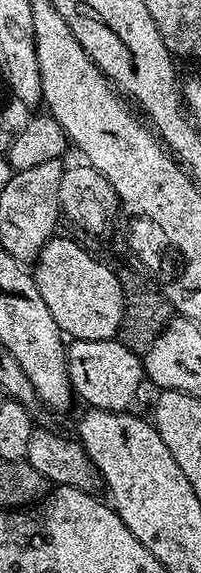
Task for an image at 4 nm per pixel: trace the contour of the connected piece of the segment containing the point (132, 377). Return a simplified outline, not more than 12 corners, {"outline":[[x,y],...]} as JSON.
{"outline":[[74,340],[70,389],[87,407],[126,412],[144,362],[120,340]]}

